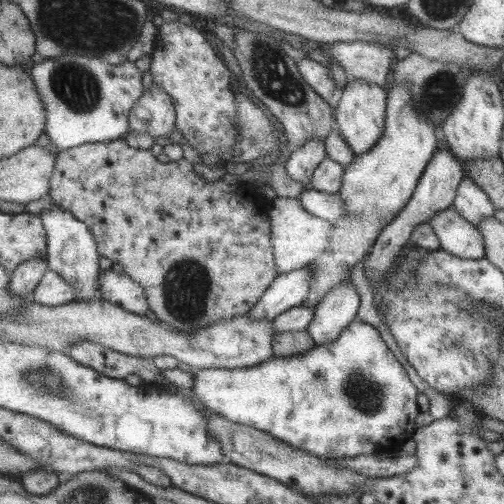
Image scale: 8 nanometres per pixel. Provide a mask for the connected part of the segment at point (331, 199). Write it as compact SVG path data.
M316 189L304 190L298 199L310 214L327 221L336 221L346 212L346 203L339 192L330 194Z

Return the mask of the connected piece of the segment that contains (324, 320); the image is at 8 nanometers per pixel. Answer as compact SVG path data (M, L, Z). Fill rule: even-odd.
M342 281L342 285L328 291L315 306L314 319L307 332L315 345L332 343L354 321L361 306L361 299L354 283Z

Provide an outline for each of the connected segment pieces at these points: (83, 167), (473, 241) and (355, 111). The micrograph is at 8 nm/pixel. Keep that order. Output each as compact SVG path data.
M124 139L86 143L76 148L70 148L70 150L60 151L57 171L54 178L52 178L52 192L50 192L58 205L72 211L78 217L78 220L89 225L97 239L97 249L101 256L106 256L113 262L122 264L123 272L142 285L149 309L156 314L157 320L164 324L170 324L179 332L187 332L187 334L197 332L210 324L219 324L225 322L225 320L237 318L242 314L248 314L257 302L263 298L266 288L279 275L276 271L274 249L272 249L272 239L270 239L271 228L268 210L272 206L272 201L264 200L261 194L254 194L255 185L249 186L249 183L241 182L229 184L222 180L206 182L204 178L197 176L192 168L192 162L184 158L168 163L161 162L150 150L131 147Z
M450 207L434 213L427 222L432 224L441 249L458 258L478 260L486 256L484 236L476 225L466 221L456 207Z
M360 79L349 80L348 85L343 88L342 97L334 112L335 128L344 137L344 141L352 147L354 154L361 155L369 151L382 136L386 128L387 91L386 86L366 83Z

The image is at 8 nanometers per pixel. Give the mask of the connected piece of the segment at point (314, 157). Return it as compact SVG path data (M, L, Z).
M308 139L301 147L292 151L285 162L286 173L303 184L311 182L315 168L326 159L326 145L322 139Z

